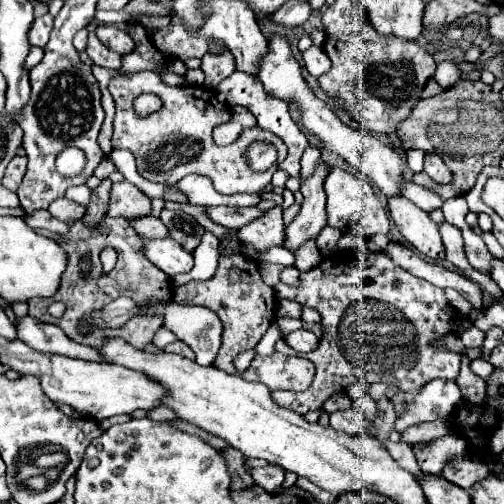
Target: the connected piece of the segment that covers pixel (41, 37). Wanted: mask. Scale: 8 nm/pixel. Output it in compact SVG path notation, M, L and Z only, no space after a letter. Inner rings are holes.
M46 13L44 17L38 17L36 23L32 25L32 31L30 31L30 39L32 39L32 45L38 45L38 47L44 47L48 43L48 35L50 35L50 29L52 29L52 15Z

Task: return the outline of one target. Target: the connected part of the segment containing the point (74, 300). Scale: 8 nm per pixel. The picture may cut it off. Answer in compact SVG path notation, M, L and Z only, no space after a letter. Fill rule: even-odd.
M106 217L102 227L96 229L96 231L92 231L84 223L76 221L72 235L60 237L60 235L52 233L50 237L54 241L58 241L60 247L66 251L68 265L62 273L62 281L60 281L60 287L58 287L56 295L42 297L42 299L30 299L28 301L28 307L30 307L28 313L32 317L36 317L38 321L56 323L58 327L64 329L66 335L70 335L70 339L74 339L78 343L84 343L84 337L82 337L82 331L80 331L80 319L94 313L94 311L104 309L114 299L126 295L126 297L132 297L134 301L138 301L140 305L144 305L150 297L168 299L172 295L170 277L166 277L158 267L154 267L148 259L144 259L144 255L140 251L140 237L136 235L136 231L132 231L130 223L122 217ZM104 247L114 247L116 253L118 253L118 263L110 273L102 271L102 265L100 265L100 259L98 259L98 255ZM84 259L88 259L88 265L90 265L88 275L84 275L82 267L80 267L80 261L84 261ZM54 301L62 301L66 305L66 311L64 311L62 317L52 317L48 313L48 305L54 303Z

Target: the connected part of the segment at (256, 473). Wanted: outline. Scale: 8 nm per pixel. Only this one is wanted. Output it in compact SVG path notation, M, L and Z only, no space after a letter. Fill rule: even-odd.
M266 465L262 469L250 469L248 467L248 473L252 475L254 483L260 485L268 493L274 493L284 483L284 469L280 469L276 465Z

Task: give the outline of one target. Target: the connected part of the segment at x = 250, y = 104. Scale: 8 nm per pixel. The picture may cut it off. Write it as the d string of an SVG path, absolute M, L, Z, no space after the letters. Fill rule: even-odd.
M234 71L228 79L224 79L224 81L216 87L216 97L220 99L220 103L224 103L224 105L228 105L228 107L234 107L234 105L246 107L246 109L252 111L252 115L258 119L258 125L260 125L260 127L264 127L264 129L268 129L268 131L272 131L272 133L276 133L276 135L280 135L280 137L284 139L284 143L288 145L288 157L286 157L286 161L282 161L280 165L286 165L286 171L290 171L292 177L300 175L300 157L302 157L304 149L308 147L308 139L306 139L306 135L300 131L300 127L292 121L292 117L290 117L290 113L288 113L288 103L270 97L270 95L264 91L264 87L262 87L262 83L260 83L258 79L256 79L254 75L250 75L250 73L244 73L244 71Z

